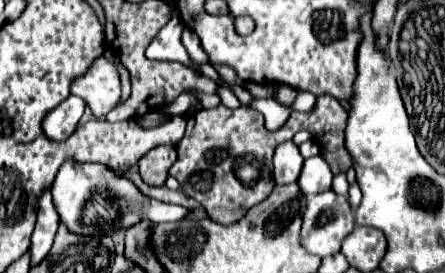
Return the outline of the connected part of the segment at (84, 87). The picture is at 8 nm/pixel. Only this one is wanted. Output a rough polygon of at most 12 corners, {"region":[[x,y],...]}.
{"region":[[96,59],[92,71],[72,83],[96,119],[122,97],[116,63]]}

